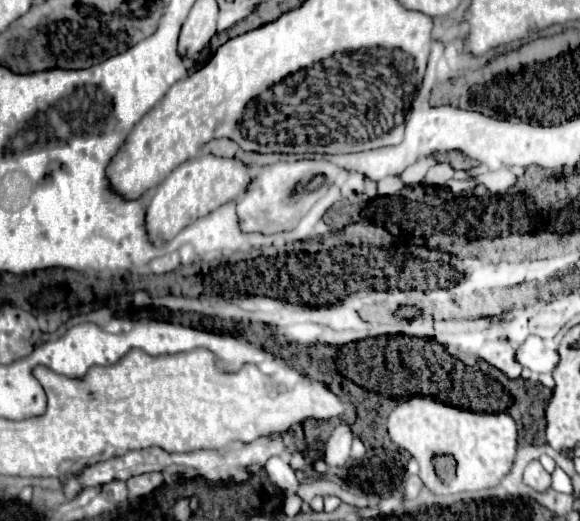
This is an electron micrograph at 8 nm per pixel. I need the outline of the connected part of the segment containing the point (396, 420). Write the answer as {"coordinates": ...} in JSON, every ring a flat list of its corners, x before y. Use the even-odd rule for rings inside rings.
{"coordinates":[[422,394,398,400,390,412,390,422,386,420,386,428,392,444,406,448,418,460,424,484,434,492,444,490,444,494,496,486,512,468,518,448,518,428,508,412,480,414,460,410],[440,456,450,456,456,462,454,478,448,484,444,484,436,474,434,460]]}

